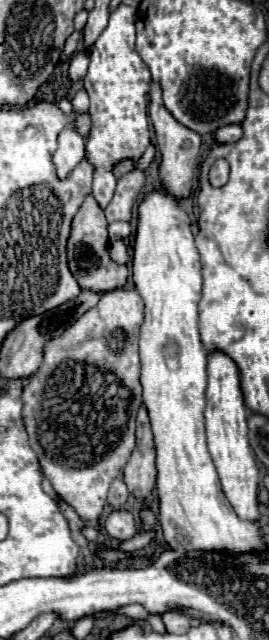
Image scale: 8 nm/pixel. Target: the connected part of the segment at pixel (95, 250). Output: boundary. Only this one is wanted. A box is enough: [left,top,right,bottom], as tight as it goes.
[68,194,128,294]

